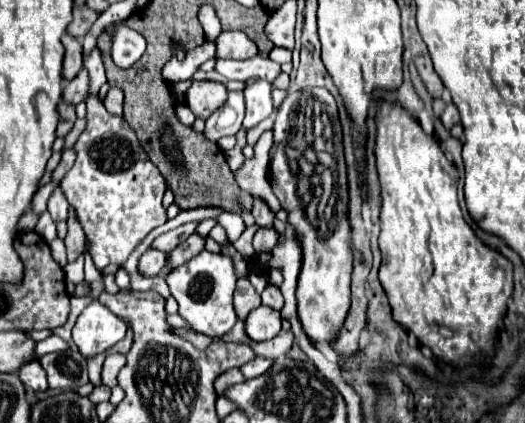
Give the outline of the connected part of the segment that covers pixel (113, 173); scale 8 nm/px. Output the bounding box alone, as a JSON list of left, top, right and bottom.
[60,49,166,271]

